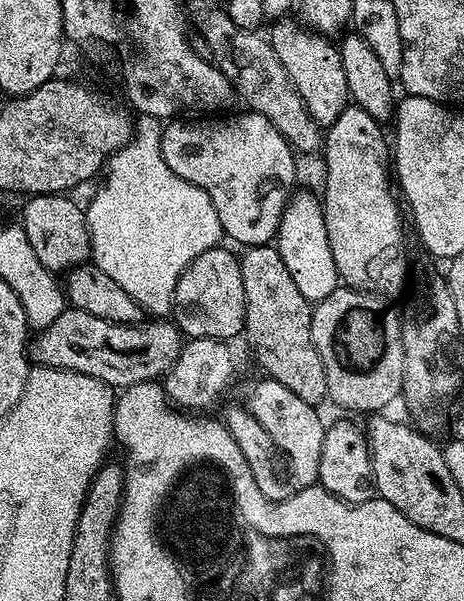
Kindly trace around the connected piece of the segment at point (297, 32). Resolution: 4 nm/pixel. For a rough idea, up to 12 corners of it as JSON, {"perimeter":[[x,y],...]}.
{"perimeter":[[282,18],[267,32],[311,118],[351,104],[340,47]]}

